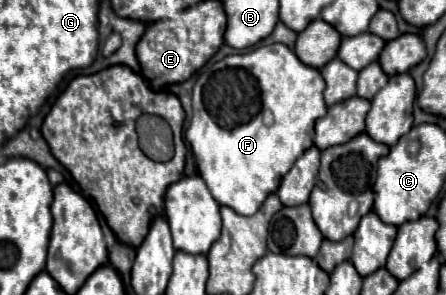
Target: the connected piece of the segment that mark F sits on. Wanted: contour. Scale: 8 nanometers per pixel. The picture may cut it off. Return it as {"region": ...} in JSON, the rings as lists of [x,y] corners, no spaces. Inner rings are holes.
{"region":[[[284,44],[230,54],[200,70],[192,90],[194,114],[186,130],[186,140],[192,146],[198,172],[218,204],[230,206],[242,216],[256,214],[266,196],[278,190],[282,176],[292,168],[296,158],[312,146],[314,122],[328,112],[322,94],[322,74],[312,66],[304,66]]]}

